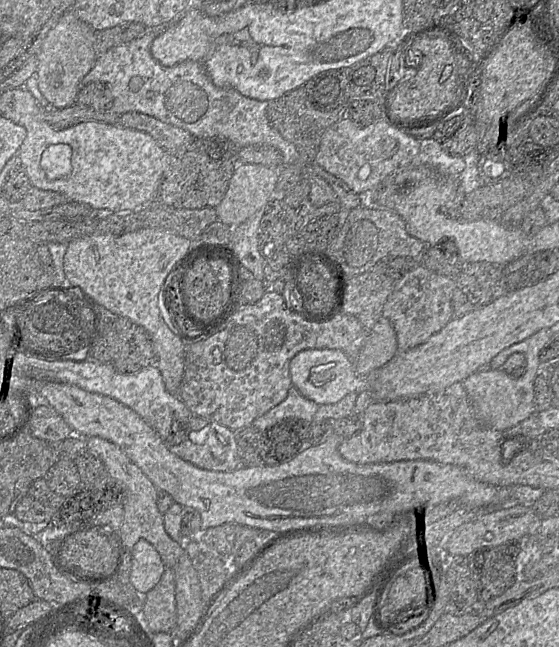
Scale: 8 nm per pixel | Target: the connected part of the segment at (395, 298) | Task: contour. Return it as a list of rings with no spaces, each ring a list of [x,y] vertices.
[[[418,264],[403,277],[395,280],[382,316],[394,327],[399,352],[405,352],[425,343],[453,319],[452,297],[455,288],[455,279],[437,274],[422,264]]]

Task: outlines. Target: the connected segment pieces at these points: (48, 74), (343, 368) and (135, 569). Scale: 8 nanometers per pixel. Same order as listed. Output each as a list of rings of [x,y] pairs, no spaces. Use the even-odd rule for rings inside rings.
[[[72,10],[65,12],[49,31],[37,54],[38,87],[50,108],[66,108],[77,102],[81,81],[93,68],[97,55],[94,49],[96,31],[80,20]]]
[[[338,349],[302,350],[291,359],[289,372],[292,386],[318,405],[334,404],[361,387],[354,361]]]
[[[139,540],[131,550],[130,583],[146,594],[160,581],[165,564],[157,550],[146,540]]]

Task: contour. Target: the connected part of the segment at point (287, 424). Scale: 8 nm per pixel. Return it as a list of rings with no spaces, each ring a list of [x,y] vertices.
[[[287,418],[267,430],[259,430],[250,425],[234,431],[242,466],[267,466],[265,458],[268,454],[277,457],[280,462],[293,458],[301,451],[301,441],[308,438],[310,423],[298,418]]]

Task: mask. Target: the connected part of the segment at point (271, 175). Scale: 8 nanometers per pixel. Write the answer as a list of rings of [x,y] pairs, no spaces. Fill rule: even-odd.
[[[240,163],[226,194],[215,208],[218,220],[234,228],[260,211],[272,198],[278,170],[260,164]]]

